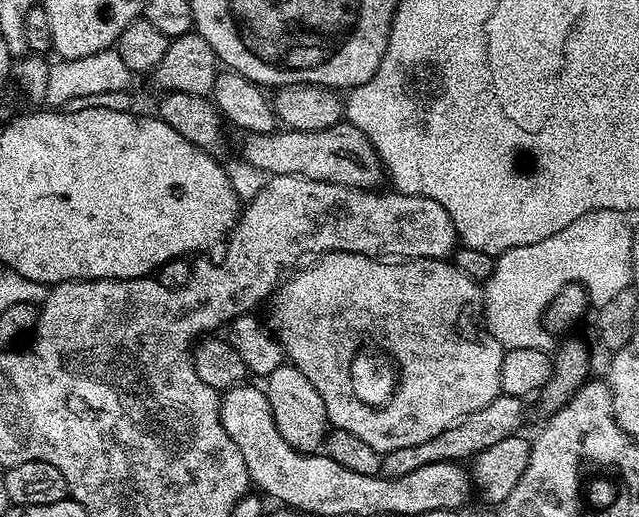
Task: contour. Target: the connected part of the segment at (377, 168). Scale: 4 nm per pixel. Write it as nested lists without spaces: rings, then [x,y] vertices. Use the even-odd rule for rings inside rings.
[[[342,121],[331,125],[331,129],[319,129],[318,131],[290,131],[278,129],[269,135],[246,134],[241,143],[241,155],[257,171],[266,171],[266,176],[274,175],[298,175],[315,181],[327,181],[335,185],[347,185],[348,187],[363,187],[377,189],[382,186],[386,178],[385,169],[381,166],[381,158],[375,153],[371,141],[355,125],[348,121]]]

